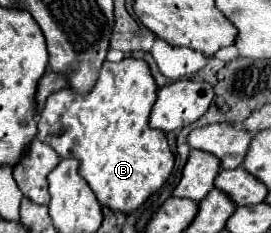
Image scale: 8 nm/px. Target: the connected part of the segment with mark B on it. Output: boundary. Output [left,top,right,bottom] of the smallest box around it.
[37,61,175,215]

